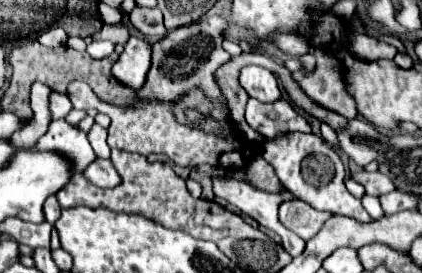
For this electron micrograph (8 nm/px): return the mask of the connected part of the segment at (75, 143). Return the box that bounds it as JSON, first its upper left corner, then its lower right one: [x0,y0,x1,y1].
[28,119,96,173]

